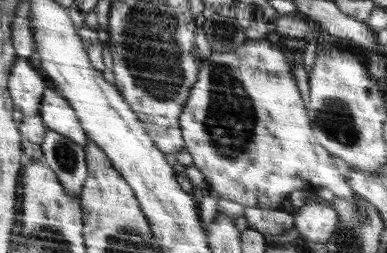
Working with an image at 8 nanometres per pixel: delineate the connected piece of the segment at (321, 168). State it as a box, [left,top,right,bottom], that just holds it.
[179,38,355,209]

